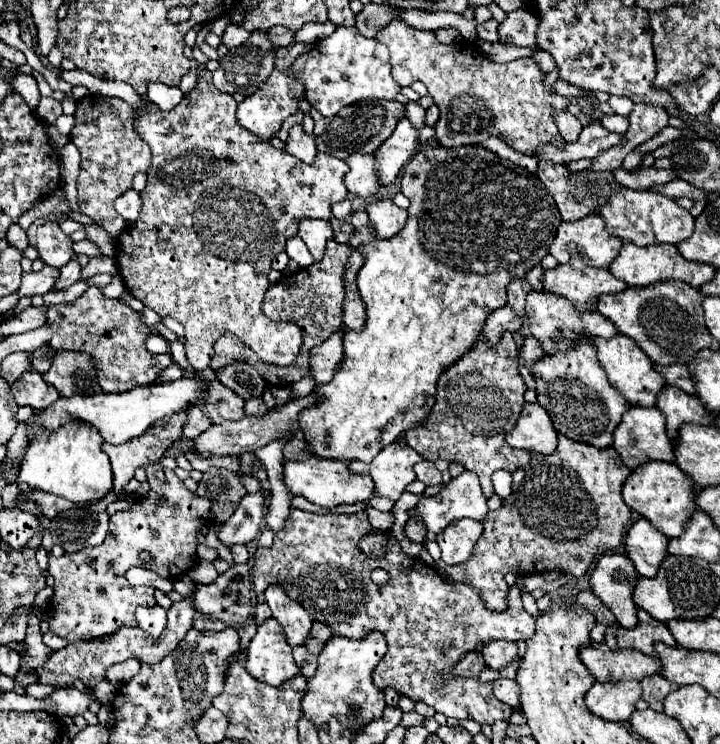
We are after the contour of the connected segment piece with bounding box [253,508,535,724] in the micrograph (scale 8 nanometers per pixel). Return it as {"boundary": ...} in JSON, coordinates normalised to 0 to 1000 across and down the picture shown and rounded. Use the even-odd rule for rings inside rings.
{"boundary":[[[404,683],[404,694],[396,702],[393,715],[382,720],[382,728],[376,737],[360,737],[351,758],[351,774],[354,774],[354,796],[365,796],[374,785],[393,785],[396,793],[424,815],[424,820],[438,831],[463,844],[468,855],[485,855],[485,858],[501,858],[513,847],[529,847],[538,858],[538,879],[529,887],[529,892],[518,903],[521,919],[532,927],[538,922],[551,925],[557,933],[565,933],[574,941],[588,941],[590,946],[601,949],[607,957],[626,962],[632,968],[654,965],[665,973],[685,973],[688,968],[707,968],[710,949],[693,944],[685,935],[682,919],[668,919],[663,911],[626,911],[624,901],[626,895],[649,876],[654,876],[665,866],[665,849],[671,847],[671,863],[676,860],[735,860],[743,852],[743,831],[735,828],[724,815],[724,796],[718,788],[707,790],[704,798],[704,817],[699,823],[679,820],[674,809],[668,806],[668,798],[654,785],[624,785],[615,780],[615,774],[601,766],[599,761],[582,755],[579,750],[568,750],[560,745],[557,734],[546,723],[540,728],[538,745],[529,753],[518,753],[501,745],[496,737],[501,720],[507,720],[515,712],[510,691],[432,691],[413,683]],[[521,763],[535,763],[543,772],[540,785],[524,788],[515,782],[513,772]],[[613,906],[615,925],[604,925],[604,911]]]}

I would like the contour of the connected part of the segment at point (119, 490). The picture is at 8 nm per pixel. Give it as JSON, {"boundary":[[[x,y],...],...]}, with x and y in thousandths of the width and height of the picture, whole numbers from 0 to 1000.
{"boundary":[[[251,554],[246,565],[235,565],[235,570],[218,570],[201,581],[201,586],[190,591],[179,591],[174,597],[157,599],[143,597],[143,608],[151,613],[157,626],[157,659],[154,664],[168,667],[174,661],[174,651],[185,642],[185,634],[193,626],[204,626],[218,621],[226,608],[251,589],[251,575],[260,565],[260,554]]]}

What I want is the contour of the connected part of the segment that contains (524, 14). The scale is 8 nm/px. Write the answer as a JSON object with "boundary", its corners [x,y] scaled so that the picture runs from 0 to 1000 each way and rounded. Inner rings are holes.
{"boundary":[[[721,11],[704,19],[693,35],[693,56],[713,62],[743,62],[746,22],[735,11]]]}

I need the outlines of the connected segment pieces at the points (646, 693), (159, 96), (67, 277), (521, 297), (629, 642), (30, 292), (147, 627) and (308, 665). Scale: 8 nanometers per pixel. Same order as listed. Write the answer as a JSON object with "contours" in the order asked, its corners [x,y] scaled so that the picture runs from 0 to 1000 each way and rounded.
{"contours":[[[[913,906],[913,909],[904,909],[901,914],[893,914],[890,925],[893,925],[893,941],[899,941],[901,952],[918,954],[924,935],[929,930],[940,927],[943,922],[935,919],[935,917],[929,917],[929,914],[924,914],[918,906]]],[[[210,110],[204,118],[204,132],[218,140],[224,148],[238,148],[243,145],[246,137],[251,137],[254,124],[249,116],[229,116],[221,110]]],[[[104,341],[104,344],[96,349],[96,355],[90,355],[90,358],[85,360],[85,384],[93,387],[93,384],[104,382],[110,374],[113,374],[113,358],[107,355],[107,341]]],[[[713,376],[713,382],[707,382],[707,387],[704,387],[704,395],[707,395],[704,411],[707,411],[718,425],[729,425],[726,411],[729,411],[729,398],[732,398],[735,390],[738,390],[738,387],[735,387],[735,382],[732,382],[729,376]]],[[[893,828],[890,839],[879,847],[868,847],[860,844],[860,858],[857,866],[860,871],[876,871],[876,874],[888,874],[896,882],[910,882],[910,852],[907,852],[907,841],[904,841],[904,828]]],[[[63,358],[57,366],[40,366],[40,368],[35,366],[32,379],[21,395],[26,401],[38,401],[38,398],[43,401],[49,395],[63,395],[74,387],[74,371],[79,371],[79,368],[82,368],[82,363],[68,360],[68,358]]],[[[224,815],[190,817],[190,836],[199,849],[204,849],[213,860],[221,860],[232,841],[232,825]]],[[[410,868],[407,882],[410,882],[413,895],[418,898],[418,906],[424,911],[432,911],[438,906],[438,898],[440,898],[440,884],[424,868]]]]}

